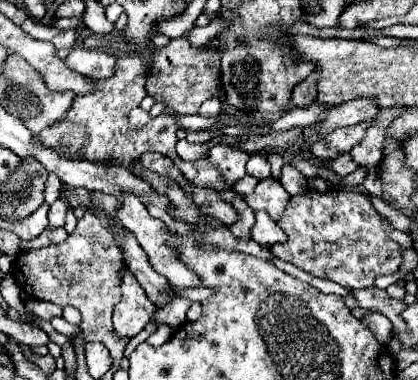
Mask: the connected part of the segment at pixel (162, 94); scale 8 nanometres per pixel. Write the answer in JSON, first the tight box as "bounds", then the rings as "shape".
{"bounds":[147,36,219,114],"shape":[[[187,36],[169,40],[163,48],[151,48],[149,54],[149,80],[147,94],[157,102],[165,102],[177,114],[197,114],[199,106],[219,96],[219,44],[207,46],[191,46]]]}

